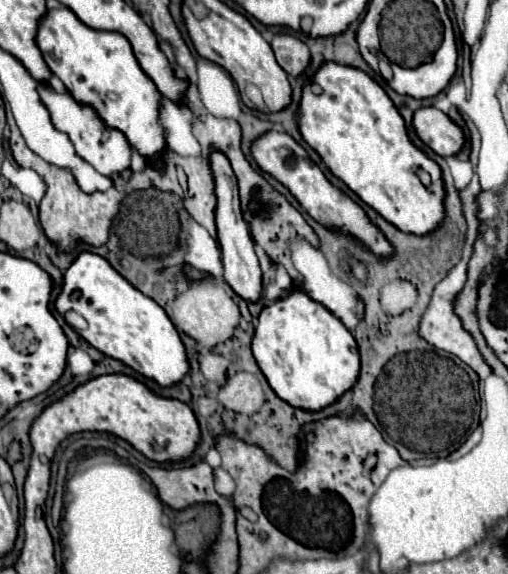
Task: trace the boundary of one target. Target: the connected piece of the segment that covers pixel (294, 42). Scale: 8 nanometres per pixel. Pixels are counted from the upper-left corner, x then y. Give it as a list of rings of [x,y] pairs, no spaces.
[[[287,33],[275,35],[275,39],[271,41],[271,47],[273,47],[273,53],[277,57],[277,63],[291,77],[299,77],[311,63],[309,47],[293,35],[287,35]]]

